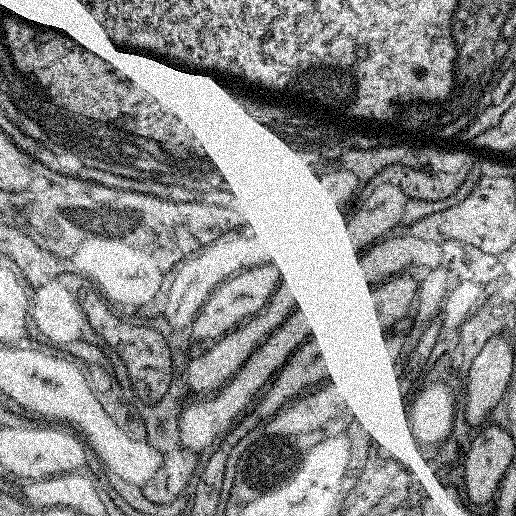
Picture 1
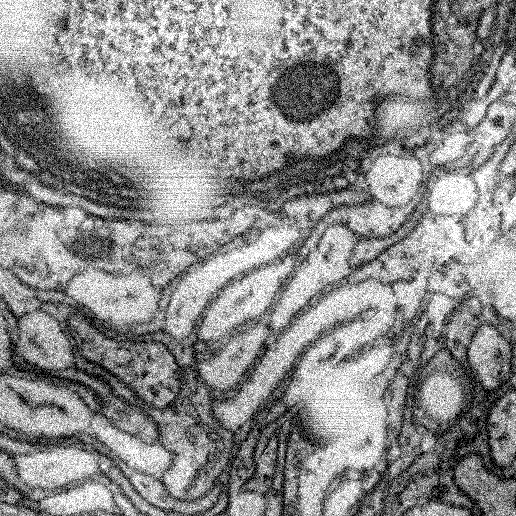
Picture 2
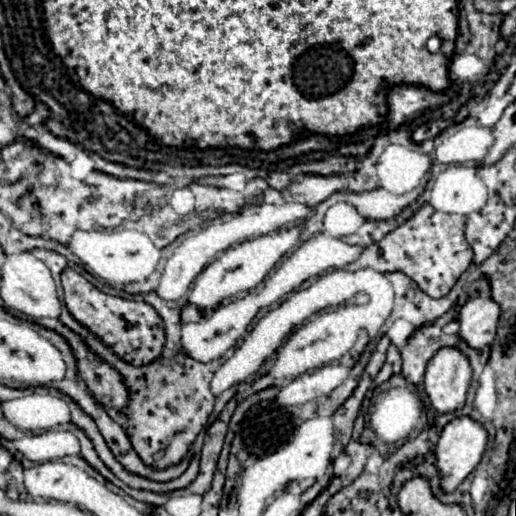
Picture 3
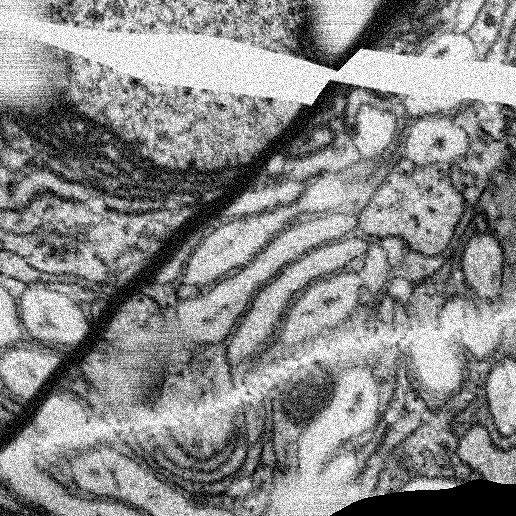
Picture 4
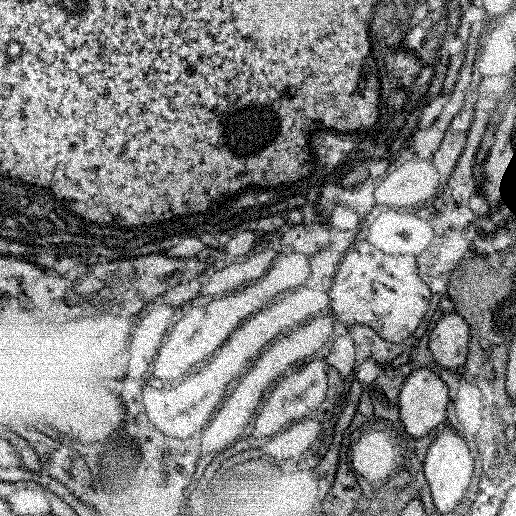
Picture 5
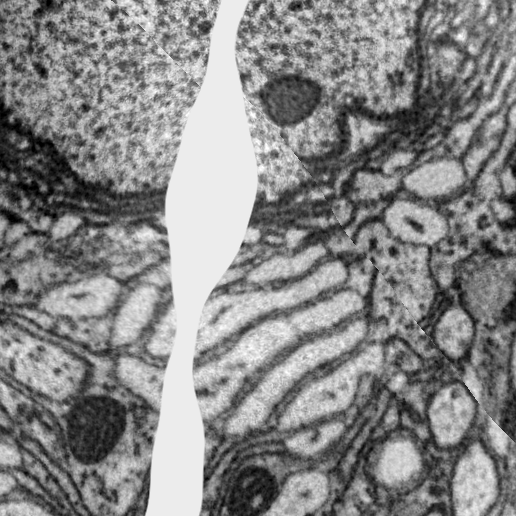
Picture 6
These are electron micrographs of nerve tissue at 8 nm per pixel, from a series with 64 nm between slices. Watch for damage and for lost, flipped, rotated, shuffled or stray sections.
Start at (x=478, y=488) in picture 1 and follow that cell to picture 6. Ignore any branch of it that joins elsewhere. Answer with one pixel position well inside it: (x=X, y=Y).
(x=475, y=487)

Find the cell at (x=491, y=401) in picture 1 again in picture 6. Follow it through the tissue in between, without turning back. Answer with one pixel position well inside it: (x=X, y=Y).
(x=450, y=415)

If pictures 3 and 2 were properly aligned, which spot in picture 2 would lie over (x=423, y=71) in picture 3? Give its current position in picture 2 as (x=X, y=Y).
(x=403, y=80)

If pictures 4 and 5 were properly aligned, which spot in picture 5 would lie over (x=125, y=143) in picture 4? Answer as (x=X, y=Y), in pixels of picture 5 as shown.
(x=61, y=200)

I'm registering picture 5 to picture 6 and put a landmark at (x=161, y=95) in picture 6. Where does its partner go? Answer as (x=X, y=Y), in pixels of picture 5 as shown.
(x=138, y=124)

